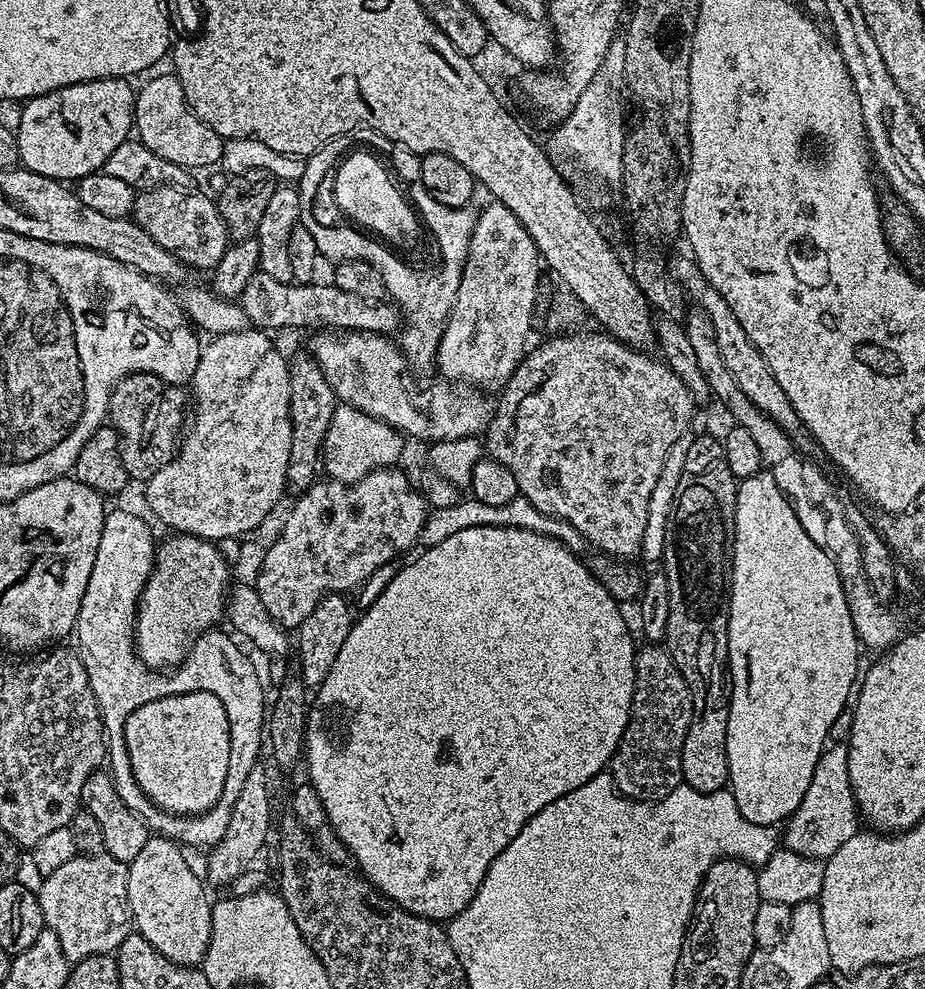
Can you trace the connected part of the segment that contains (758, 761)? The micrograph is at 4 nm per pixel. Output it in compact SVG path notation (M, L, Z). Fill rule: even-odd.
M761 470L750 478L739 481L736 489L736 525L732 539L732 571L728 594L730 699L726 726L726 762L728 763L727 787L732 793L734 802L738 802L738 810L742 818L755 824L776 826L787 821L792 812L798 810L806 790L810 787L810 778L814 778L814 766L818 766L818 758L826 747L826 741L829 739L828 731L835 726L836 719L844 712L844 707L846 707L845 712L849 707L850 697L858 680L858 669L861 667L860 652L862 653L862 645L860 639L856 637L854 622L848 609L848 599L842 582L838 578L838 570L834 562L807 536L806 530L802 528L795 516L795 510L788 503L788 497L780 492L769 471Z

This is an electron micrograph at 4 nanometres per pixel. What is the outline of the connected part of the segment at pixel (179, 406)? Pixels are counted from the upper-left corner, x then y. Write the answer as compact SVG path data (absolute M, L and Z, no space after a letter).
M148 372L121 376L115 381L112 396L108 399L108 416L111 427L116 429L123 445L120 453L126 474L133 481L147 482L176 455L182 440L182 429L186 424L184 392L180 388L183 387Z

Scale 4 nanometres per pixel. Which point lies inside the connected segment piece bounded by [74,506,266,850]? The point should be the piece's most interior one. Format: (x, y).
(104, 631)

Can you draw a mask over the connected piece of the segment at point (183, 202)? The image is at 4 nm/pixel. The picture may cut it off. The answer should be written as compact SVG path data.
M149 188L137 195L131 215L138 226L170 254L174 254L189 269L211 270L218 266L230 243L230 229L224 225L215 199L203 196L197 190L183 188Z

